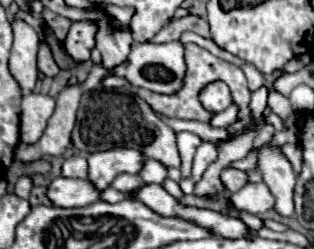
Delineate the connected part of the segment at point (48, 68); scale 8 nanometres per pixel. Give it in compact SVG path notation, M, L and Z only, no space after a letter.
M40 42L40 50L38 50L38 70L44 76L50 76L50 78L60 72L60 68L56 66L56 62L54 62L54 58L50 54L50 48L44 42Z

